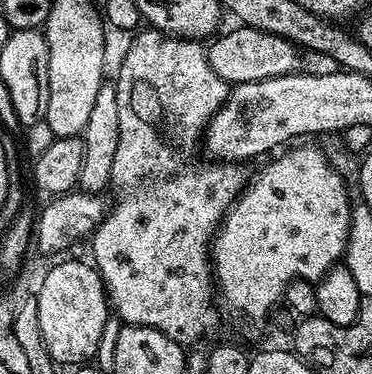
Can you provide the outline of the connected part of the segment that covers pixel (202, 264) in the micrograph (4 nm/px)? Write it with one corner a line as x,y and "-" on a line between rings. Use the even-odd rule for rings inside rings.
156,29
138,30
130,39
133,40
130,41
129,48
126,49
125,56
121,59
121,68
118,69
117,76
115,76
117,100
119,101
119,146
115,149
115,161
111,164
111,187
112,190
117,190
117,200
111,203
105,218
102,219
101,224
97,226
91,236
91,244
93,243
91,259
97,270
101,272
101,279
105,282
112,310
122,324
130,327
159,329
159,333
171,337
171,341
190,345
189,343
199,342
204,335
211,334
217,327
217,311
213,308
215,280
211,270
211,244
229,206
237,200
237,196
249,182
251,171
248,171
248,166
240,163
213,161
210,162
210,167
196,167
195,164
189,163
192,161
197,147
199,151
199,144
202,142
211,117
215,117
215,113
225,103
225,98
231,90
230,84
225,83
223,77
219,77
219,73
215,73
215,69
211,69
208,50
196,39
182,39
179,35
166,35
165,32

